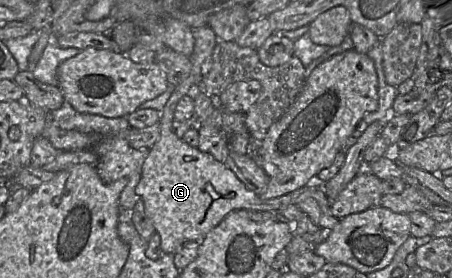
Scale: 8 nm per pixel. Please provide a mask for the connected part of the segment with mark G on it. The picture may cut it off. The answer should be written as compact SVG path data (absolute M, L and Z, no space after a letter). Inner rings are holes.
M208 26L192 29L195 40L193 53L189 56L192 69L189 76L177 85L168 99L160 118L160 136L156 143L149 150L149 155L144 161L141 171L141 178L136 187L137 195L143 200L146 212L154 224L154 228L161 238L161 249L164 253L175 254L180 251L183 244L187 241L200 242L204 236L215 228L228 214L236 210L252 211L279 211L288 205L297 204L297 199L307 189L307 186L297 189L286 195L263 200L252 190L248 189L229 169L225 163L217 161L211 154L200 151L198 148L191 147L179 138L173 130L175 107L179 100L189 92L201 89L201 82L207 66L210 63L214 48L218 42L215 32ZM206 184L211 184L215 193L220 196L213 199L206 189Z

